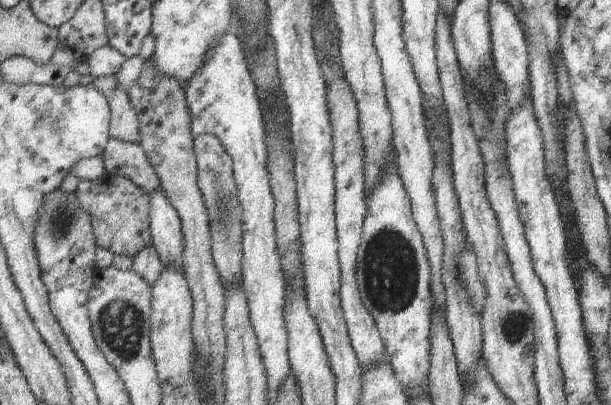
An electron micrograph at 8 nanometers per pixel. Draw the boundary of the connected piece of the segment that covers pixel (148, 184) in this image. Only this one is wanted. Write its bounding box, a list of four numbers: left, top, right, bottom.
[101,138,164,194]

